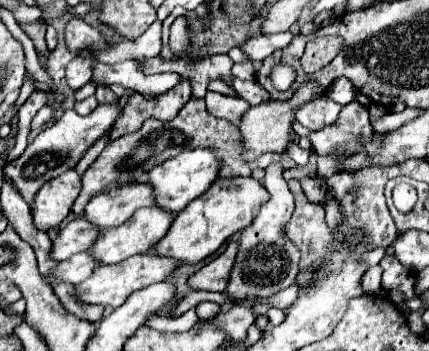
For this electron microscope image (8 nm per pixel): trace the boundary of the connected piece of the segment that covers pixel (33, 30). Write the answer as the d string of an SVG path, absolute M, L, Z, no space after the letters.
M35 20L35 22L19 22L19 26L23 28L23 32L31 38L31 42L35 44L35 50L37 50L37 56L39 56L39 62L47 66L47 58L49 58L49 50L45 46L45 30L47 30L47 24L49 22L43 22L43 20Z

